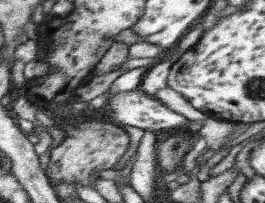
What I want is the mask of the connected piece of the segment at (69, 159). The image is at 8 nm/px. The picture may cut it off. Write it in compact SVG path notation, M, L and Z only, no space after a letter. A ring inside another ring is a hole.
M90 119L88 122L67 127L67 137L55 149L51 151L49 159L49 172L53 180L63 180L72 185L72 182L79 181L81 184L94 187L94 181L99 179L92 175L93 170L109 170L124 156L130 145L130 136L122 127Z

